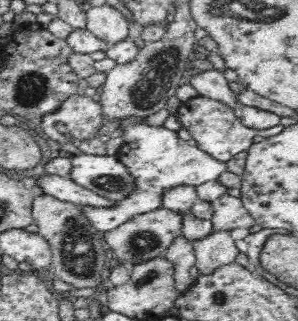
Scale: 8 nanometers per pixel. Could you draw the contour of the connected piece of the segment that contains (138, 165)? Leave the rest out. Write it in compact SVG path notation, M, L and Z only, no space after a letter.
M124 118L118 124L124 126L123 144L114 155L126 168L128 174L134 178L134 191L124 199L114 201L108 207L99 205L83 205L76 203L78 210L84 214L86 221L95 230L112 231L119 225L134 219L136 216L162 208L163 193L178 186L199 186L206 182L216 181L221 173L226 171L226 164L214 160L197 146L189 145L188 140L181 139L176 131L161 127L153 127L140 122L137 118Z

